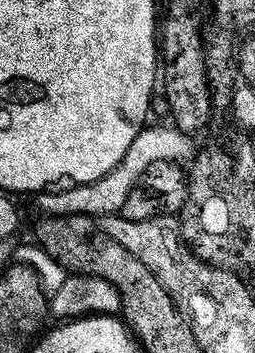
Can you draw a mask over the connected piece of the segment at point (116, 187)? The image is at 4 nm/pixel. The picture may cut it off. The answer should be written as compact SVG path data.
M147 125L136 135L134 141L129 145L128 152L125 153L121 161L104 175L94 182L75 184L67 187L64 191L41 192L38 196L38 205L43 210L45 216L68 216L68 215L88 215L91 217L101 217L113 215L121 212L124 201L128 199L128 194L138 183L148 169L148 165L155 164L156 161L168 160L170 162L181 162L182 159L195 154L193 136L189 132L181 131L173 125L153 127Z

